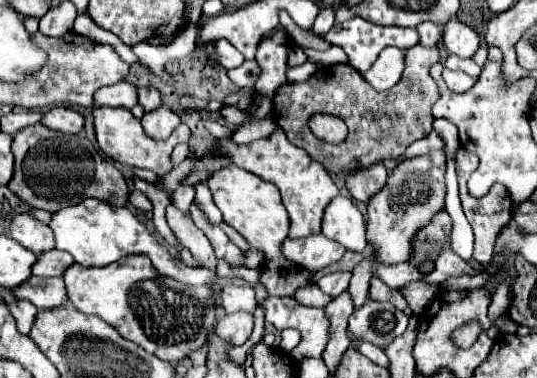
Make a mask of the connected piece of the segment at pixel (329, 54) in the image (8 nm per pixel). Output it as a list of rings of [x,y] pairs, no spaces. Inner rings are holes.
[[[331,46],[326,52],[316,51],[311,48],[305,48],[305,51],[308,55],[308,61],[319,62],[327,67],[348,62],[346,53],[338,46]]]

